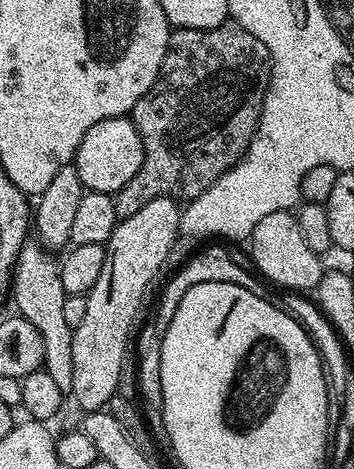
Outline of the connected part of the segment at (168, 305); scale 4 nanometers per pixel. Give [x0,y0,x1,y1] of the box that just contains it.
[134,242,253,438]

